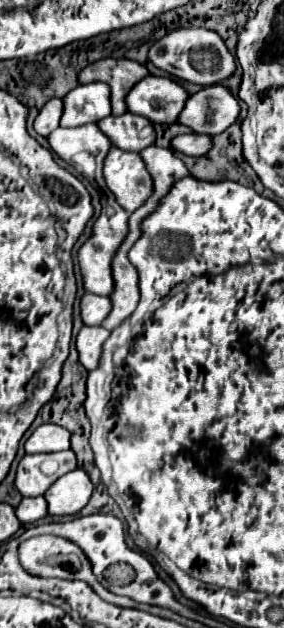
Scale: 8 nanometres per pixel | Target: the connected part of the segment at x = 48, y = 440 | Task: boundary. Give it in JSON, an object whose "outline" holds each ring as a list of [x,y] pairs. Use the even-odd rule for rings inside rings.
{"outline":[[[41,425],[25,441],[27,453],[53,453],[69,449],[69,431],[59,425]]]}

